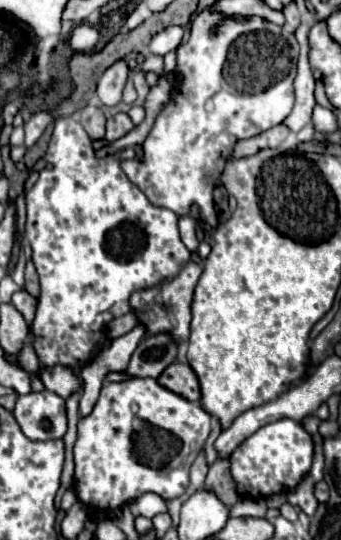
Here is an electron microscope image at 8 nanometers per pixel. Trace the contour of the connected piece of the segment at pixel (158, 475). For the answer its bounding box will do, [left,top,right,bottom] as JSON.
[73,379,211,513]

